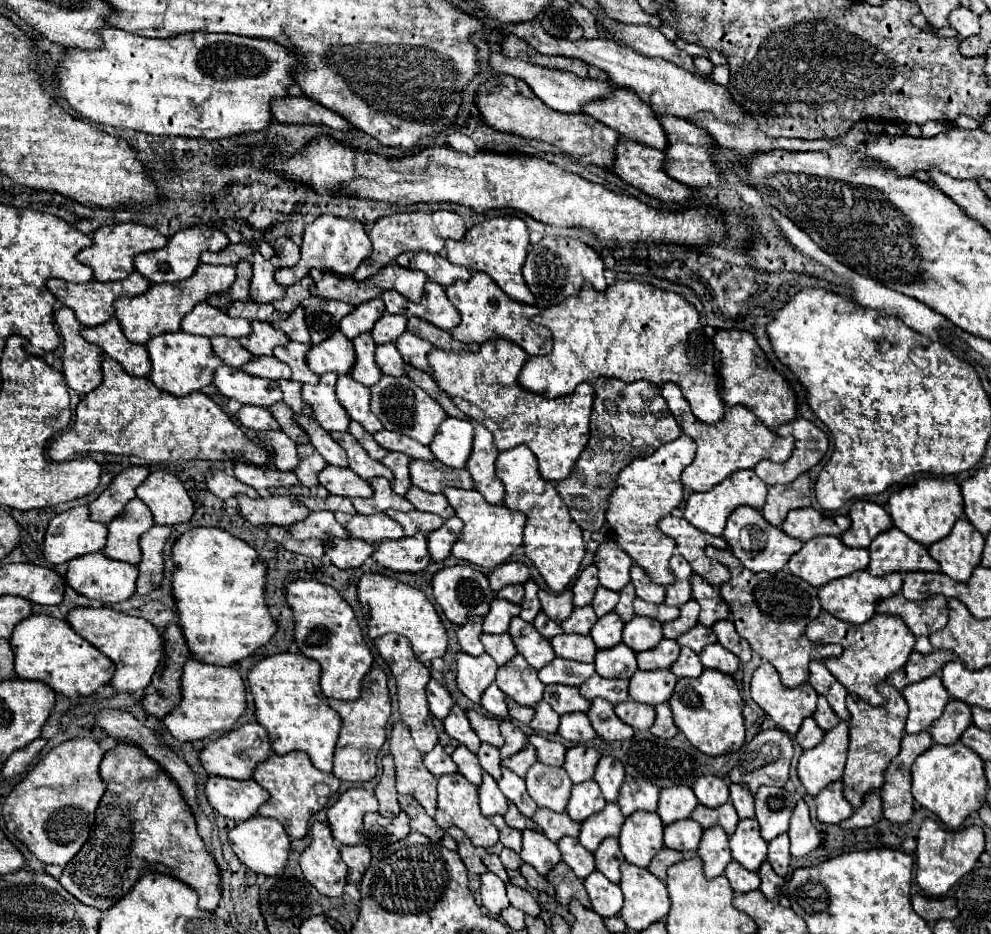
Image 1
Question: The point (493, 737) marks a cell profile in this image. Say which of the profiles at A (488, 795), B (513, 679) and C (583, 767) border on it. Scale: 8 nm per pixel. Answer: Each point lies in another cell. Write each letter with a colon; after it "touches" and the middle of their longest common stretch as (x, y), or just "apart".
A: apart
B: apart
C: apart

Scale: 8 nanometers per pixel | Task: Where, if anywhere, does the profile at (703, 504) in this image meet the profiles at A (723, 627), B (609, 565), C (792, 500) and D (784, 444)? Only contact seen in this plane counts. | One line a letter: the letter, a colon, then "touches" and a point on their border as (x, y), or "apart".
A: apart
B: apart
C: touches (765, 498)
D: touches (722, 480)

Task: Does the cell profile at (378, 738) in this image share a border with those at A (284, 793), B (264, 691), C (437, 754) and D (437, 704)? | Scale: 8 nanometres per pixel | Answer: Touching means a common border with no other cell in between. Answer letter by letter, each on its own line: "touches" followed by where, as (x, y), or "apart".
A: touches (336, 777)
B: touches (339, 732)
C: apart
D: apart

